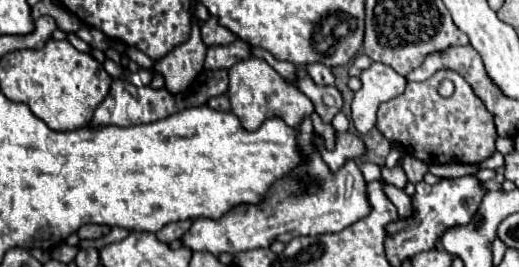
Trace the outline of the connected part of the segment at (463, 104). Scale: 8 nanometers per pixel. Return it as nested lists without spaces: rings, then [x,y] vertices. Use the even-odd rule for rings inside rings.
[[[442,69],[434,73],[425,81],[407,81],[405,91],[401,97],[395,97],[387,103],[383,103],[377,111],[377,129],[385,135],[387,141],[399,143],[409,155],[417,159],[425,159],[427,165],[431,163],[479,163],[495,153],[495,123],[491,119],[491,113],[479,103],[475,93],[471,91],[471,85],[454,71]],[[443,79],[451,79],[455,85],[455,91],[451,97],[441,97],[437,89]]]

